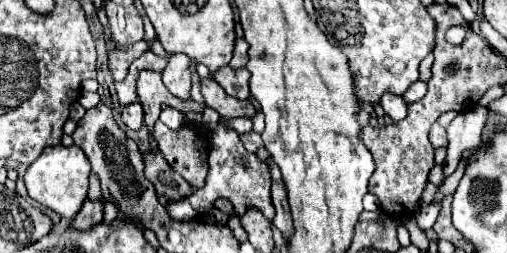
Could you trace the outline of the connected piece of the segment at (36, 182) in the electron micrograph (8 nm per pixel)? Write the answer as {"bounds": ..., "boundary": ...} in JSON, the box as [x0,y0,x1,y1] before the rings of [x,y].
{"bounds":[25,144,91,220],"boundary":[[[59,144],[59,146],[45,148],[41,152],[41,156],[27,168],[25,186],[27,186],[29,196],[35,202],[39,202],[39,204],[51,208],[53,212],[57,212],[59,216],[71,220],[81,210],[81,206],[87,198],[89,174],[91,174],[91,166],[89,166],[87,156],[81,152],[81,148],[77,148],[75,144],[69,148]]]}

